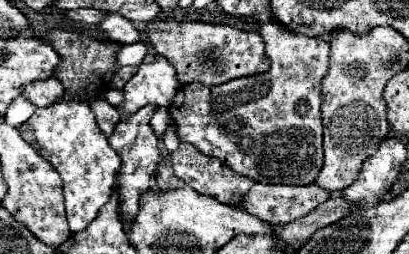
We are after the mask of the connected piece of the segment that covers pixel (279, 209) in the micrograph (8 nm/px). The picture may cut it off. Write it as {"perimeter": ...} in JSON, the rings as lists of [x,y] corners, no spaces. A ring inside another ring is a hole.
{"perimeter":[[[253,183],[251,189],[239,199],[239,203],[235,203],[235,207],[245,209],[247,213],[253,213],[255,217],[259,217],[261,221],[273,223],[273,225],[285,225],[291,223],[307,213],[311,213],[313,209],[317,209],[323,201],[329,199],[329,191],[317,187],[317,185],[305,185],[305,187],[297,187],[297,185],[265,185],[265,183]]]}

